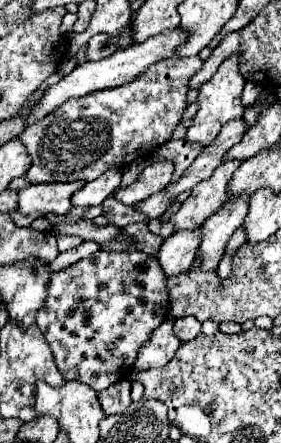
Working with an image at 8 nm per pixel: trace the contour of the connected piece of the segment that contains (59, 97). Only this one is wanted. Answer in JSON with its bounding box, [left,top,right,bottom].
[27,27,187,125]

